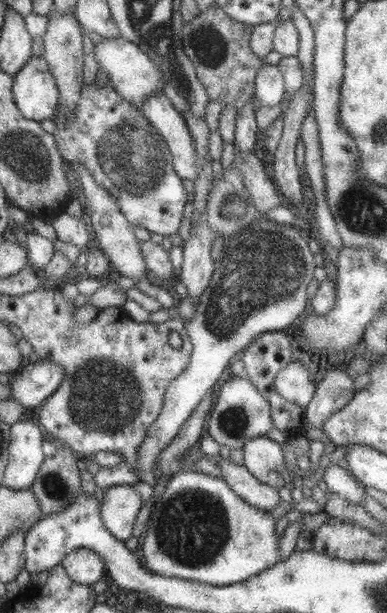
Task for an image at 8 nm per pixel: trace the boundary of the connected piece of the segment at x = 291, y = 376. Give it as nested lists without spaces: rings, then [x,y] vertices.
[[[297,360],[277,374],[274,386],[281,397],[304,408],[309,405],[316,390],[309,369]]]

